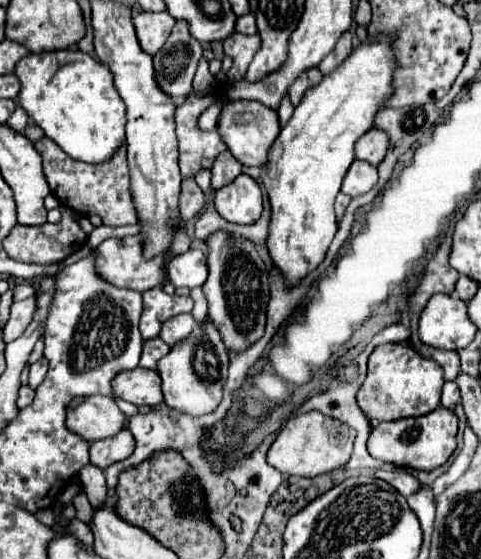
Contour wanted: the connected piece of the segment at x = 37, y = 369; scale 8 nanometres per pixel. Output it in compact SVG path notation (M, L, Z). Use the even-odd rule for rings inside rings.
M40 358L38 362L34 362L30 366L30 388L38 388L38 384L44 380L48 372L48 360L46 358Z

